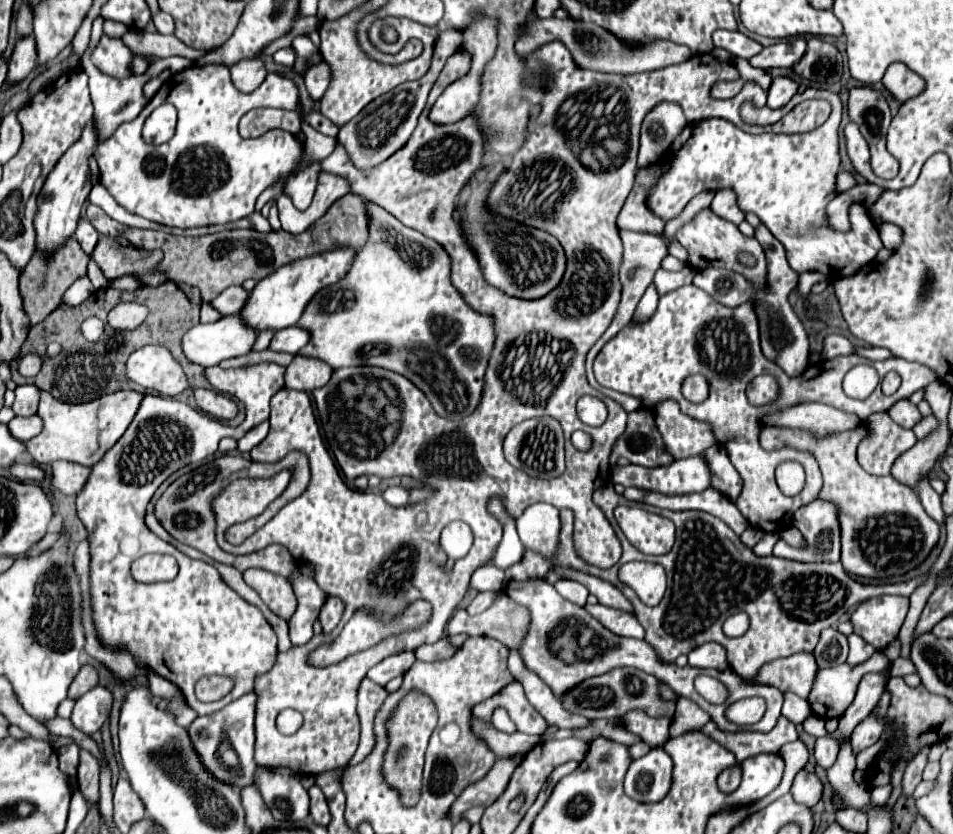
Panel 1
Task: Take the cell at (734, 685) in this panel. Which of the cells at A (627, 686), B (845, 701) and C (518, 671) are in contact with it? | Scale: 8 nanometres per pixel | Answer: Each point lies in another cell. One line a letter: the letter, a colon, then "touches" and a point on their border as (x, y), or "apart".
A: touches (624, 666)
B: touches (809, 706)
C: touches (537, 674)

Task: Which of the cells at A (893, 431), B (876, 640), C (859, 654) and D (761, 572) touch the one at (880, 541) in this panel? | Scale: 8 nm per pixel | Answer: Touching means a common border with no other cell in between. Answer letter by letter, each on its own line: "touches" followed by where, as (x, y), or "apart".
A: touches (859, 461)
B: apart
C: apart
D: touches (843, 568)

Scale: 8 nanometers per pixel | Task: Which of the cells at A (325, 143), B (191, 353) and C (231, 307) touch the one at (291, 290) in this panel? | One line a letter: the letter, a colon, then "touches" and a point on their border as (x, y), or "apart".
A: apart
B: touches (246, 324)
C: touches (243, 303)

